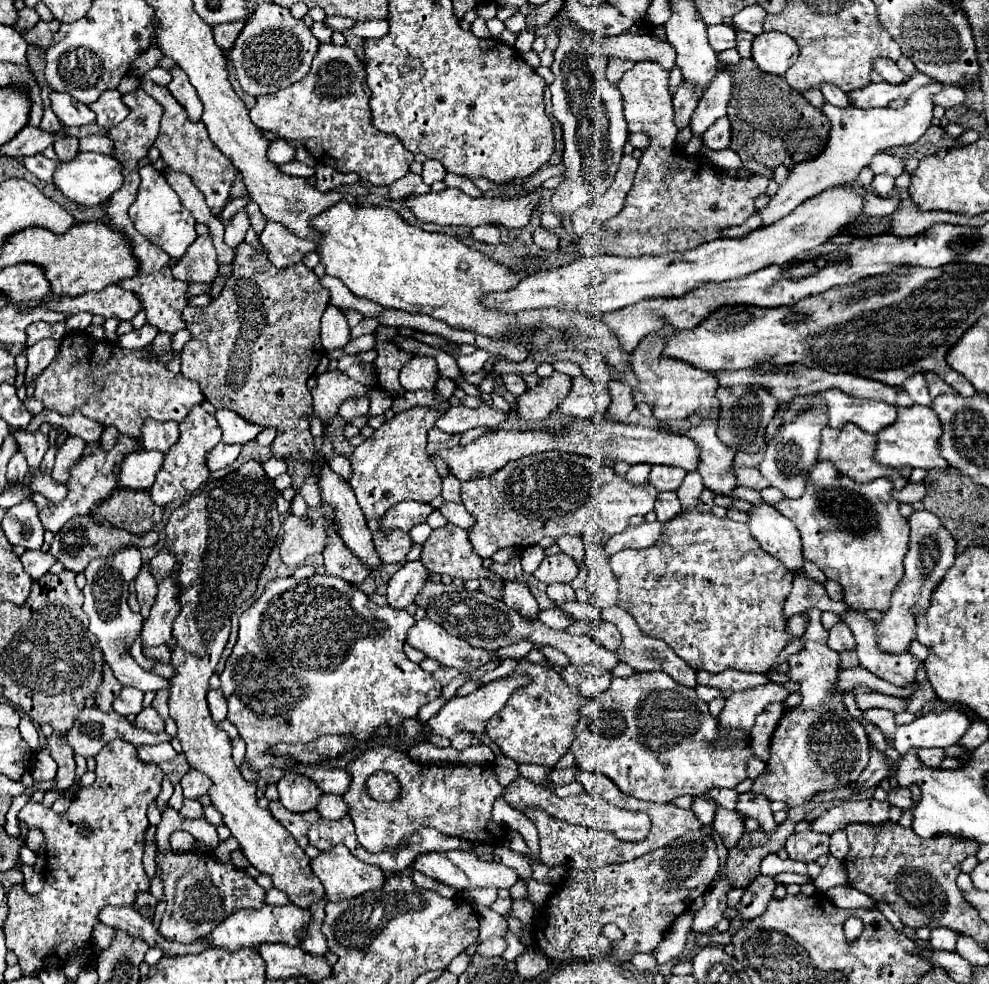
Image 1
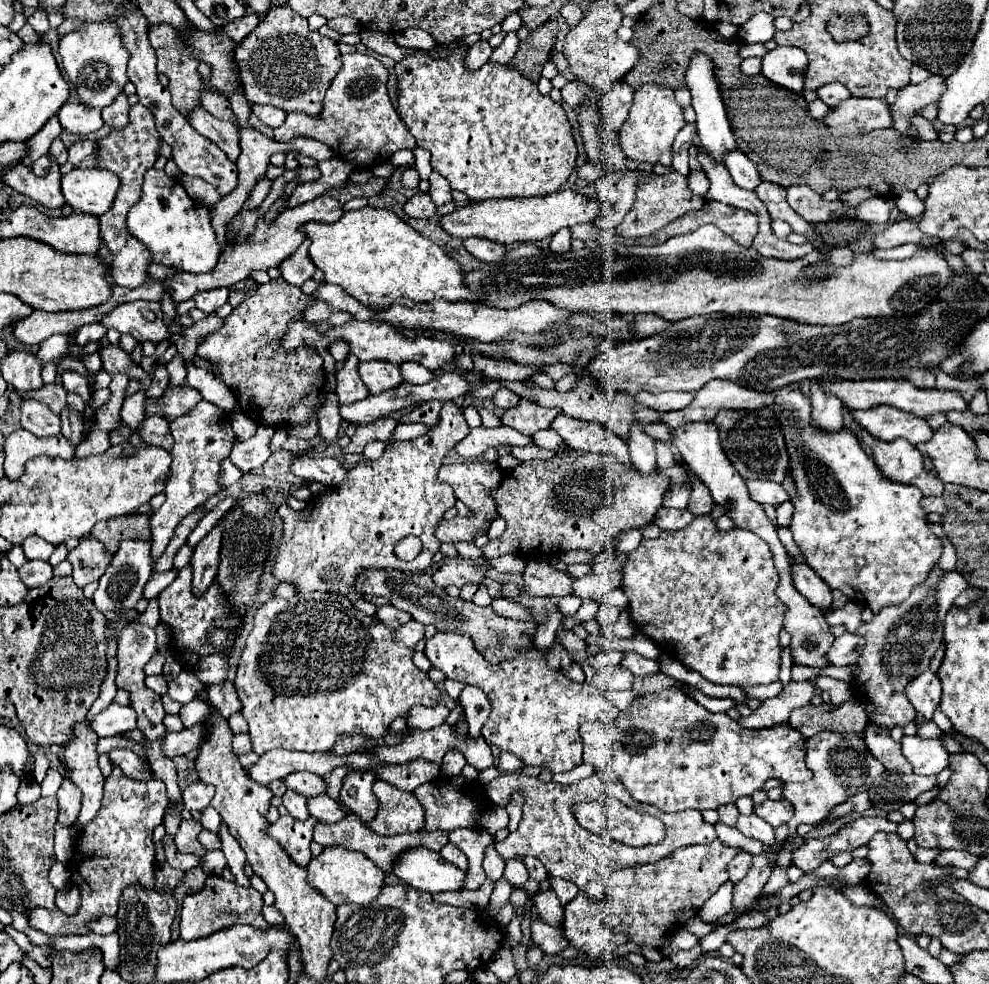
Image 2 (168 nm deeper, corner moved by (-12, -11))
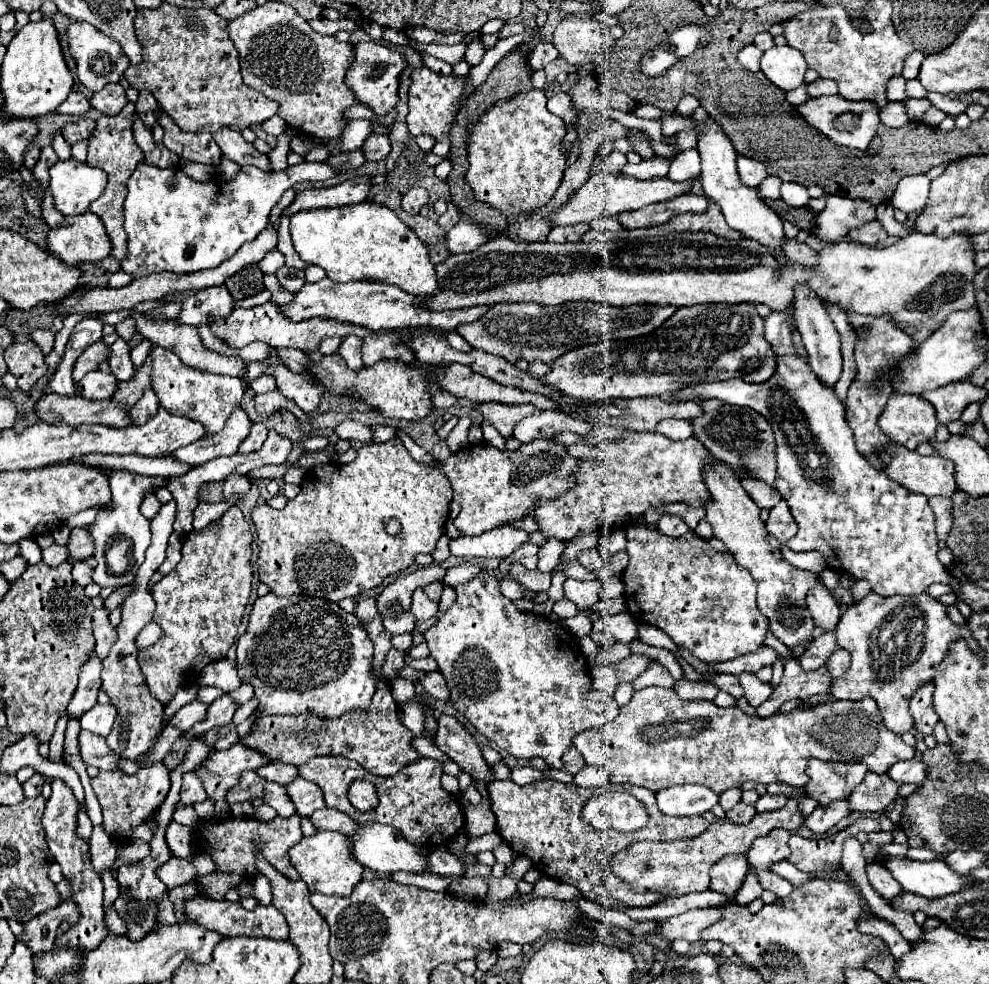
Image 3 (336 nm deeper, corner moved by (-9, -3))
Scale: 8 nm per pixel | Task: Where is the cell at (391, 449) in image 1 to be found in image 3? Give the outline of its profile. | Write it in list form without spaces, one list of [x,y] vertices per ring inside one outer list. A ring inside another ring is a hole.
[[[401,439],[363,445],[355,461],[347,465],[327,463],[315,469],[311,467],[303,477],[299,495],[285,509],[277,511],[269,505],[259,505],[251,511],[259,543],[259,581],[269,585],[277,597],[311,595],[333,603],[345,597],[355,599],[363,591],[379,587],[385,577],[405,571],[417,553],[431,553],[435,549],[449,517],[451,495],[453,491],[441,473],[441,463],[437,461],[437,467],[427,467],[413,461]],[[391,517],[401,523],[399,535],[389,535],[383,529],[383,521]]]

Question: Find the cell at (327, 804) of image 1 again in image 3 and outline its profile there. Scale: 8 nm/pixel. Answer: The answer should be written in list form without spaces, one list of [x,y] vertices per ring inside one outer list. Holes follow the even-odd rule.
[[[295,777],[289,785],[285,785],[285,791],[287,791],[289,799],[293,801],[293,805],[297,807],[297,815],[301,815],[301,817],[311,815],[313,811],[325,807],[321,789],[307,779]]]

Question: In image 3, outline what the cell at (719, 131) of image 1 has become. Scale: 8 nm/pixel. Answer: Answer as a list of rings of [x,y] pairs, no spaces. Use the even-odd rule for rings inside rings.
[[[749,157],[737,159],[737,171],[739,171],[741,183],[751,187],[751,189],[757,189],[761,185],[761,181],[767,177],[765,165],[761,161],[755,161],[755,159],[749,159]]]

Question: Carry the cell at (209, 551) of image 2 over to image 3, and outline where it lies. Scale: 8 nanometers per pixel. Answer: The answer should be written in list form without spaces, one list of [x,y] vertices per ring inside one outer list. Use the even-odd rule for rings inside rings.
[[[233,473],[225,479],[225,499],[231,499],[231,495],[245,495],[247,491],[251,489],[251,483],[247,481],[245,475],[239,475],[239,473]]]

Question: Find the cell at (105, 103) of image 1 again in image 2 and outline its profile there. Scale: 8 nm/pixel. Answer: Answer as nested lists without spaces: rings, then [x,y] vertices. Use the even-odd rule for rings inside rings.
[[[122,93],[116,103],[112,103],[110,107],[102,109],[102,119],[108,127],[112,129],[124,129],[130,119],[128,119],[128,111],[130,111],[130,103],[128,103],[128,97]]]

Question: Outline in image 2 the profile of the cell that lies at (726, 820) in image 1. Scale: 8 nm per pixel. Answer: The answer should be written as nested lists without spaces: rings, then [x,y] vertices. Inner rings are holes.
[[[740,851],[740,853],[738,853],[738,855],[732,859],[732,863],[728,865],[730,881],[732,881],[732,883],[740,881],[740,879],[742,879],[742,877],[748,873],[750,865],[752,865],[752,855],[750,855],[748,851]]]

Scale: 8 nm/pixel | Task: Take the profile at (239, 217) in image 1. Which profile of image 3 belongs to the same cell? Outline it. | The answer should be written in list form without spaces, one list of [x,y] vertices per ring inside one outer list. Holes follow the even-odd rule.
[[[319,144],[305,155],[304,160],[309,162],[323,162],[329,156],[330,153],[328,152],[325,144]]]

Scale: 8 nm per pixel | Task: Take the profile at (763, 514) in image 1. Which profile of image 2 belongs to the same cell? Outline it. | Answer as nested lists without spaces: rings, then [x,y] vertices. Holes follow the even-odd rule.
[[[792,559],[792,581],[794,587],[816,607],[830,609],[832,607],[832,595],[830,587],[808,567],[806,561],[794,561]]]

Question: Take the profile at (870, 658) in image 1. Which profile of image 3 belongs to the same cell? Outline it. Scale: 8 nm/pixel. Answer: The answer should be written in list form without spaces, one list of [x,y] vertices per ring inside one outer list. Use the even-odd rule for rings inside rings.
[[[927,683],[925,687],[921,687],[921,691],[917,691],[917,695],[913,695],[911,713],[915,719],[917,731],[921,731],[923,735],[931,735],[933,727],[939,721],[933,709],[933,683]]]

